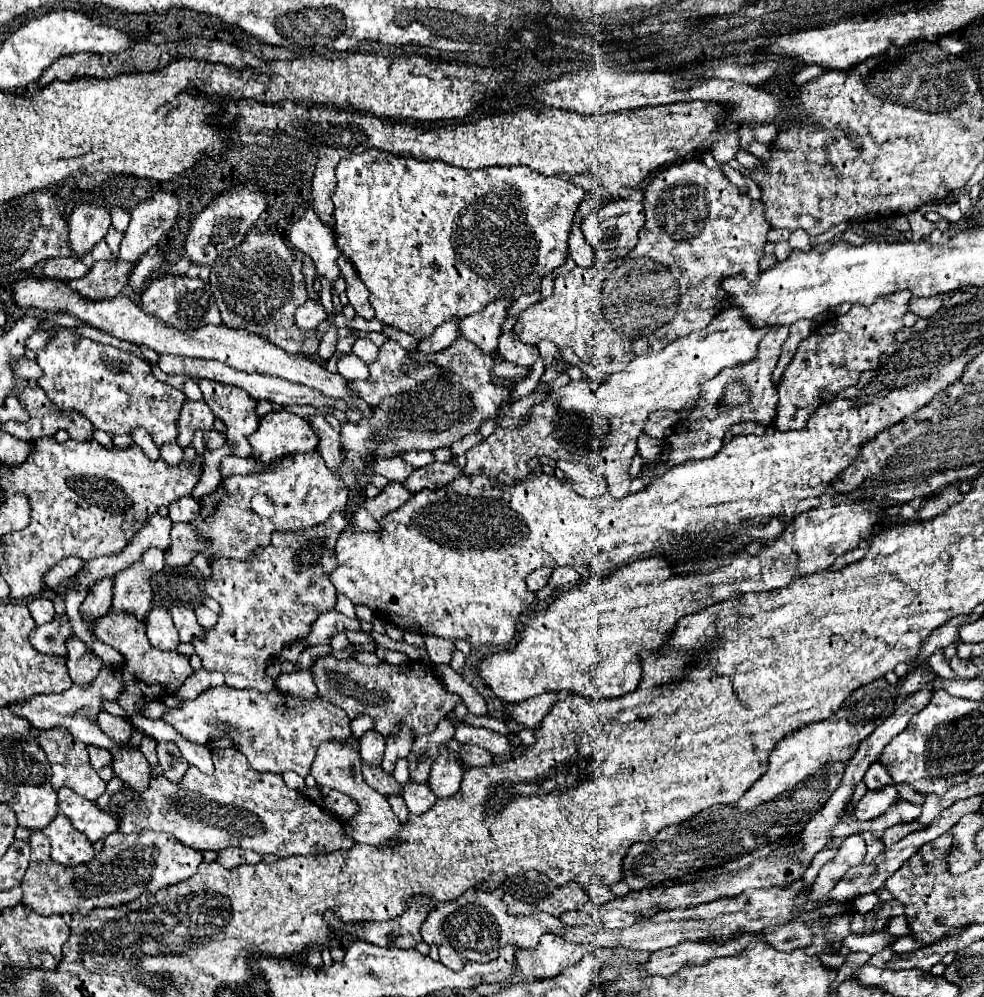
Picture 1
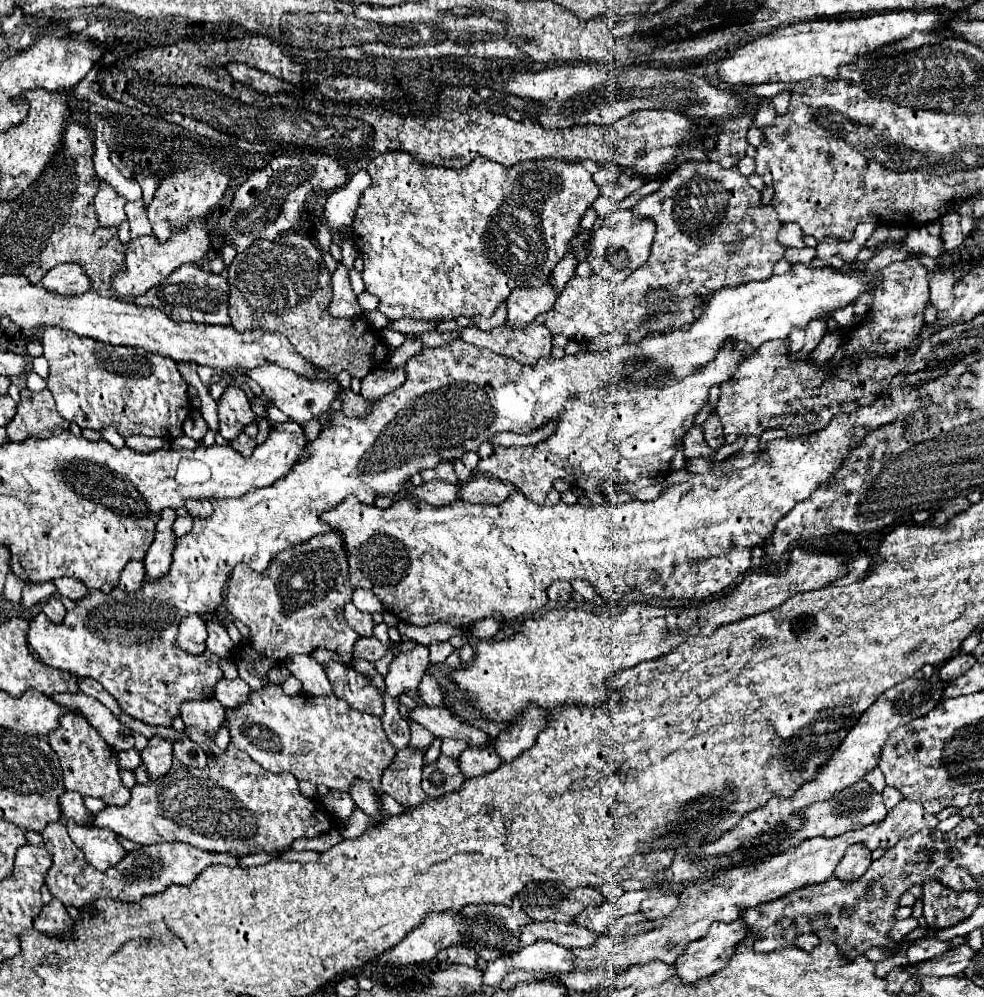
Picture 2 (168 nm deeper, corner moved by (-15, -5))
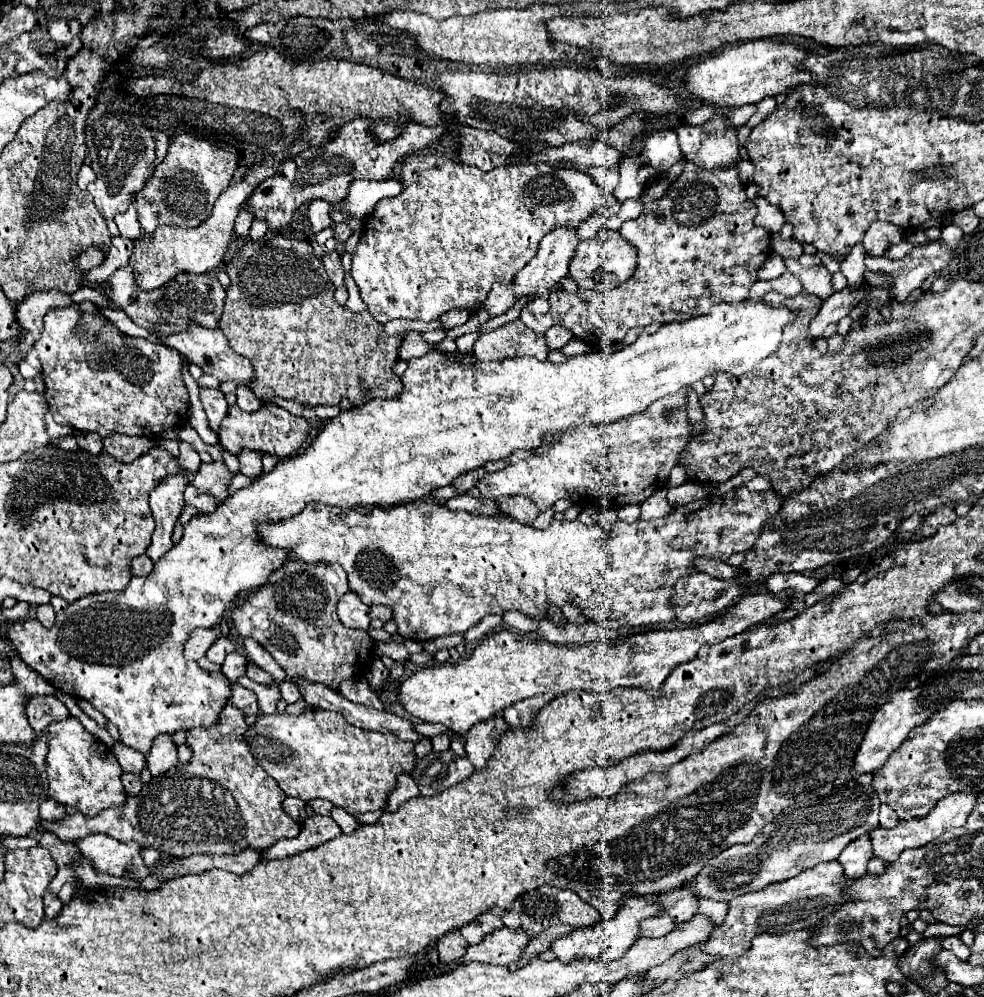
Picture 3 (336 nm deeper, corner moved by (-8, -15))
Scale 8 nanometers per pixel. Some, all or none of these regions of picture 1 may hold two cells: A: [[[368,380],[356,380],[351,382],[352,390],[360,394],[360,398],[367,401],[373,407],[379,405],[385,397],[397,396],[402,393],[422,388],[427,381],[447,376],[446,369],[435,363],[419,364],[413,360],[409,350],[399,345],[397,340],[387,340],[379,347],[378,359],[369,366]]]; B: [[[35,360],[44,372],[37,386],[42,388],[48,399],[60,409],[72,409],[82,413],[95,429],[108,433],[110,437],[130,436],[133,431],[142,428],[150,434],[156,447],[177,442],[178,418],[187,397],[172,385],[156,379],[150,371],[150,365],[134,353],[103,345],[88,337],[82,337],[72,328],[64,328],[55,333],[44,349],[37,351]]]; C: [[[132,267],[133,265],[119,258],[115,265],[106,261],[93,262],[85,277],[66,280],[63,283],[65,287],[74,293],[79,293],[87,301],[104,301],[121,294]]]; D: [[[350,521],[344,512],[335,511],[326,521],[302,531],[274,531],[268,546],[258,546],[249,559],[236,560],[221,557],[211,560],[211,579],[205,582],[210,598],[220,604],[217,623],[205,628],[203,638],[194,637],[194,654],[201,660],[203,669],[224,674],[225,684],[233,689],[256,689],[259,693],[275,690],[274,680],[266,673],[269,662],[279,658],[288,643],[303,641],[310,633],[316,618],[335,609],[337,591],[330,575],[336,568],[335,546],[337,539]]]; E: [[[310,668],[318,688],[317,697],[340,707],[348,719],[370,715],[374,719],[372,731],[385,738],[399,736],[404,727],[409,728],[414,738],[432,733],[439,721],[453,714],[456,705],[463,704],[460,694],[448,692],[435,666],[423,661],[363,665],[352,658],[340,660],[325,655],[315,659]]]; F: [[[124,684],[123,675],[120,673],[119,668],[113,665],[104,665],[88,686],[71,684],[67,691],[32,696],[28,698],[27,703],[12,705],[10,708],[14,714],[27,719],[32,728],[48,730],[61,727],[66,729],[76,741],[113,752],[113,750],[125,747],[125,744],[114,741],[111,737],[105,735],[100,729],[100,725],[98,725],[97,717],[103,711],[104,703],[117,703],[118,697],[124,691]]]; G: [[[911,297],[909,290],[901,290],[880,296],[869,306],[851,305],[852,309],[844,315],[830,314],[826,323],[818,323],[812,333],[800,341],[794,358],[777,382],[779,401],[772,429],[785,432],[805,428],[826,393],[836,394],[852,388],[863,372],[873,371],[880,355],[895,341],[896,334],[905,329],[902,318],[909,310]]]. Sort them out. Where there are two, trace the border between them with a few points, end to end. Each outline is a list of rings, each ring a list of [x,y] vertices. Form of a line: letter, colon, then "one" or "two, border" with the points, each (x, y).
A: one
B: one
C: one
D: one
E: one
F: one
G: one

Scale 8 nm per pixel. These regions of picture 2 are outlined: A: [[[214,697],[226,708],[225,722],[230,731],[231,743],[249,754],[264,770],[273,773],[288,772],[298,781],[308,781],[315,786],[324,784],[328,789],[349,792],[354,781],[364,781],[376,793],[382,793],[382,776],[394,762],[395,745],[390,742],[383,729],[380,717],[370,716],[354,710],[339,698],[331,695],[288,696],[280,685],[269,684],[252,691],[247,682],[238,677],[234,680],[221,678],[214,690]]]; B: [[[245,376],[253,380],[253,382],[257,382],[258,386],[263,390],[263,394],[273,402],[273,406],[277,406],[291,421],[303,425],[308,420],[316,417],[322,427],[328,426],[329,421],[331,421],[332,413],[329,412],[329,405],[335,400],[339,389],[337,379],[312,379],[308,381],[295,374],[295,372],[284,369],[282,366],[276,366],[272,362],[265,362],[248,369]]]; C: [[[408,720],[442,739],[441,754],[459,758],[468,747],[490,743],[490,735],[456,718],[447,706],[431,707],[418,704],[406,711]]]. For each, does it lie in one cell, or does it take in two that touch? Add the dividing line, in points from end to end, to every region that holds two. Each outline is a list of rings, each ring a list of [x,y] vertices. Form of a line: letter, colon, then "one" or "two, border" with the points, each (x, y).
A: two, border (252, 691), (246, 701), (234, 708), (226, 709)
B: one
C: two, border (442, 739), (462, 739), (469, 746)

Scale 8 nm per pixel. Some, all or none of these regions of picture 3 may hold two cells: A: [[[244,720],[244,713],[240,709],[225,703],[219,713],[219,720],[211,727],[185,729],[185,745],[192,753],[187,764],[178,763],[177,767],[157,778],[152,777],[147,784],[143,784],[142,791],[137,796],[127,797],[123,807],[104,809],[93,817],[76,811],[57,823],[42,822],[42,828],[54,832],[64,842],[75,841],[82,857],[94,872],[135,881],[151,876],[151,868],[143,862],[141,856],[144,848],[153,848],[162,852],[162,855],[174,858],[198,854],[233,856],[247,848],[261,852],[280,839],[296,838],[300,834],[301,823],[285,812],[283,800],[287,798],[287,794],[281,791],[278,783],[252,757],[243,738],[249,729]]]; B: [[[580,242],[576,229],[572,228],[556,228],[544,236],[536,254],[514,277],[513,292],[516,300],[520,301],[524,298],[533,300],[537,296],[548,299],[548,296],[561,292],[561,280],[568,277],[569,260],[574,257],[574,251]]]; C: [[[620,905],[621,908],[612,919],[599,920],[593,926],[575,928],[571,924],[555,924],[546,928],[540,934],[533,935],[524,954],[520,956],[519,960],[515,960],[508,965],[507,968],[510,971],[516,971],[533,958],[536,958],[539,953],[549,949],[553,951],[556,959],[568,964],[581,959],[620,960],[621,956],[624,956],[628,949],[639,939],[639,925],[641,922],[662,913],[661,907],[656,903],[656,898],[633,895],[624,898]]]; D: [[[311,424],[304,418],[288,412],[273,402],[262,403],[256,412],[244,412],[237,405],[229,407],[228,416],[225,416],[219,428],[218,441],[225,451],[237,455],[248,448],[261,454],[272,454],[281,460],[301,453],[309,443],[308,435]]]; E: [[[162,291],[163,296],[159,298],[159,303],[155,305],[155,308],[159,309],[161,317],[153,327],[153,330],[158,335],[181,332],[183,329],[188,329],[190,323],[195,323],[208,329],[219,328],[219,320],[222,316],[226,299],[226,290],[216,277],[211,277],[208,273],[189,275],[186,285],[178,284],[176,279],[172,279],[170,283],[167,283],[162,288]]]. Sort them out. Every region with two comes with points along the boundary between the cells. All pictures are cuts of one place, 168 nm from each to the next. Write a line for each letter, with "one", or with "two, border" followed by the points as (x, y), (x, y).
A: two, border (75, 841), (88, 834), (102, 832), (111, 835), (119, 841), (135, 841), (142, 849)
B: one
C: two, border (575, 928), (568, 934), (558, 937), (549, 948)
D: one
E: one

